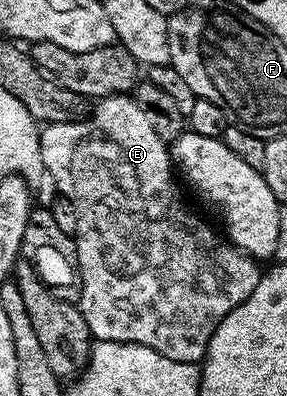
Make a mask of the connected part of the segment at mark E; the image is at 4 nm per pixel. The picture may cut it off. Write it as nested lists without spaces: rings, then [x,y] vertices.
[[[133,95],[104,96],[95,104],[98,105],[95,108],[93,105],[92,111],[85,118],[70,119],[62,123],[47,123],[40,132],[42,161],[46,163],[49,179],[54,179],[55,186],[59,188],[57,191],[76,206],[78,219],[76,239],[82,279],[82,296],[77,300],[77,306],[84,314],[84,322],[88,322],[88,330],[95,341],[111,340],[112,342],[143,344],[156,350],[164,358],[172,358],[176,362],[198,364],[206,358],[208,342],[216,326],[220,326],[223,318],[232,310],[236,310],[236,306],[240,306],[240,302],[244,302],[244,298],[248,298],[252,290],[256,290],[263,269],[259,261],[248,253],[241,252],[219,229],[218,233],[212,225],[205,224],[196,213],[186,209],[186,204],[182,201],[182,192],[178,189],[179,181],[172,167],[171,149],[167,141],[162,140],[160,134],[156,134],[156,130],[152,130],[152,122],[148,122],[144,110],[140,110]]]

